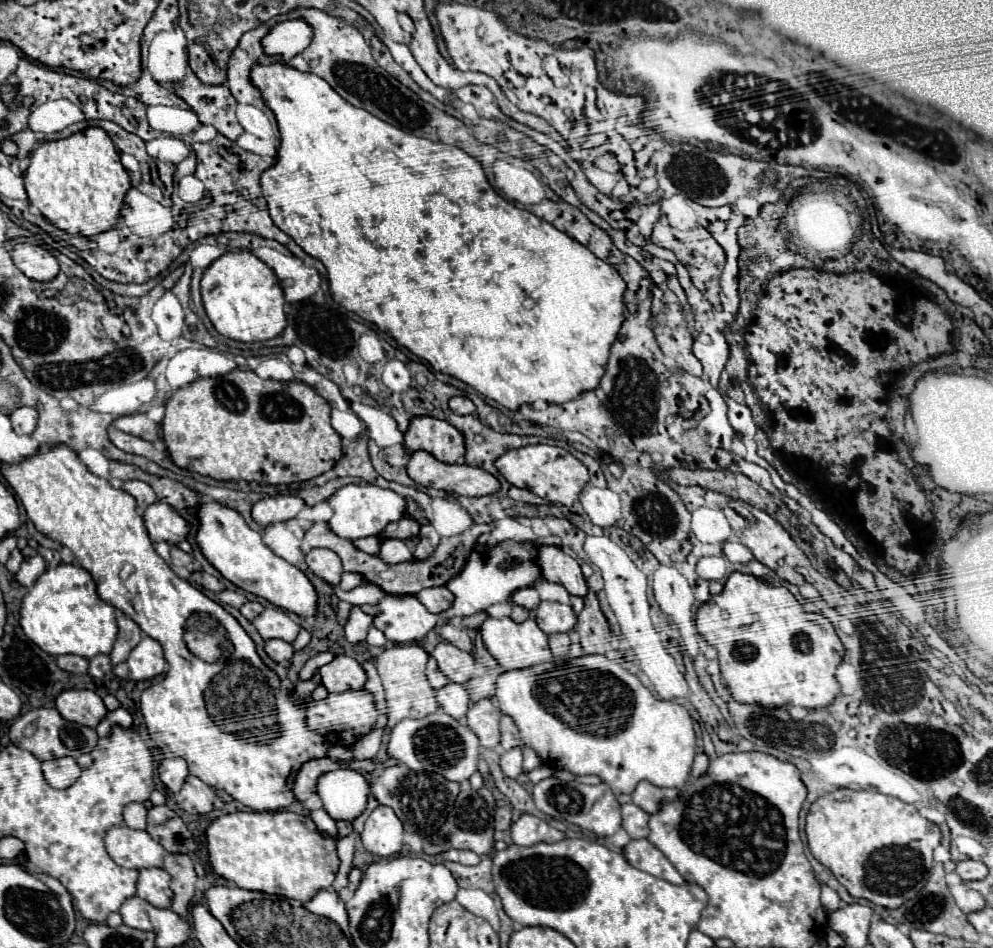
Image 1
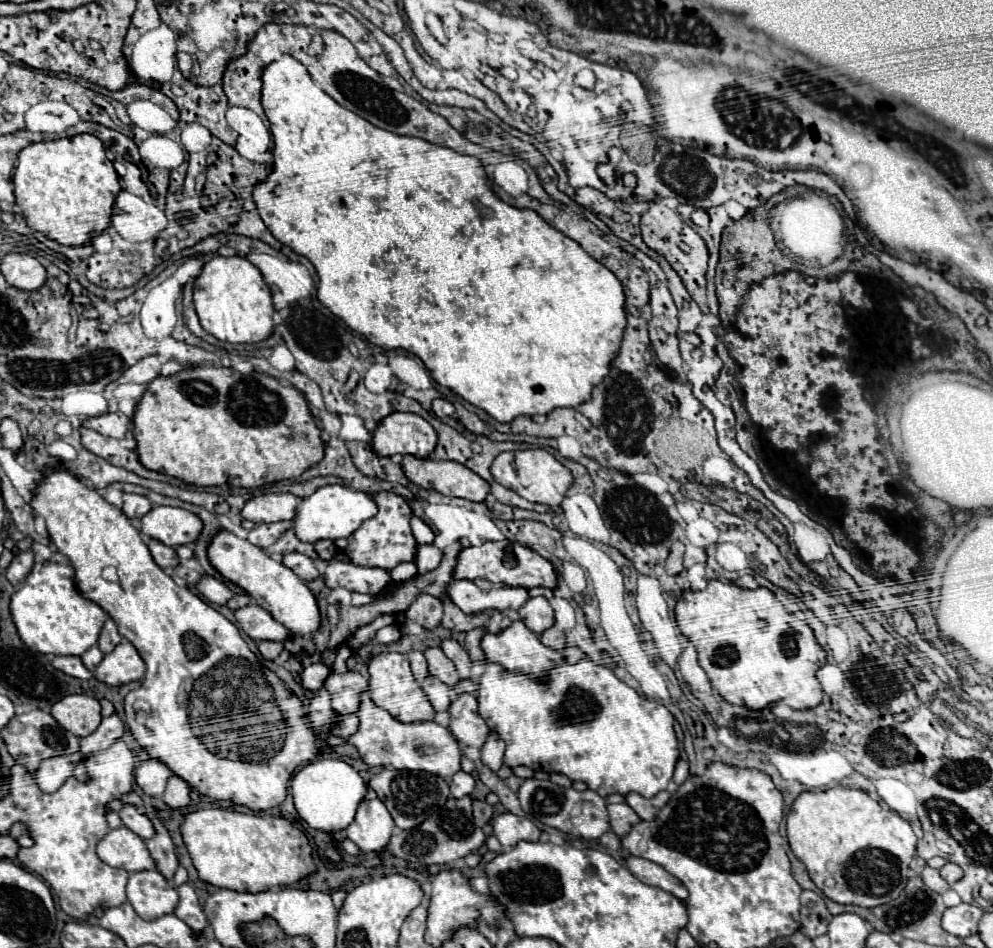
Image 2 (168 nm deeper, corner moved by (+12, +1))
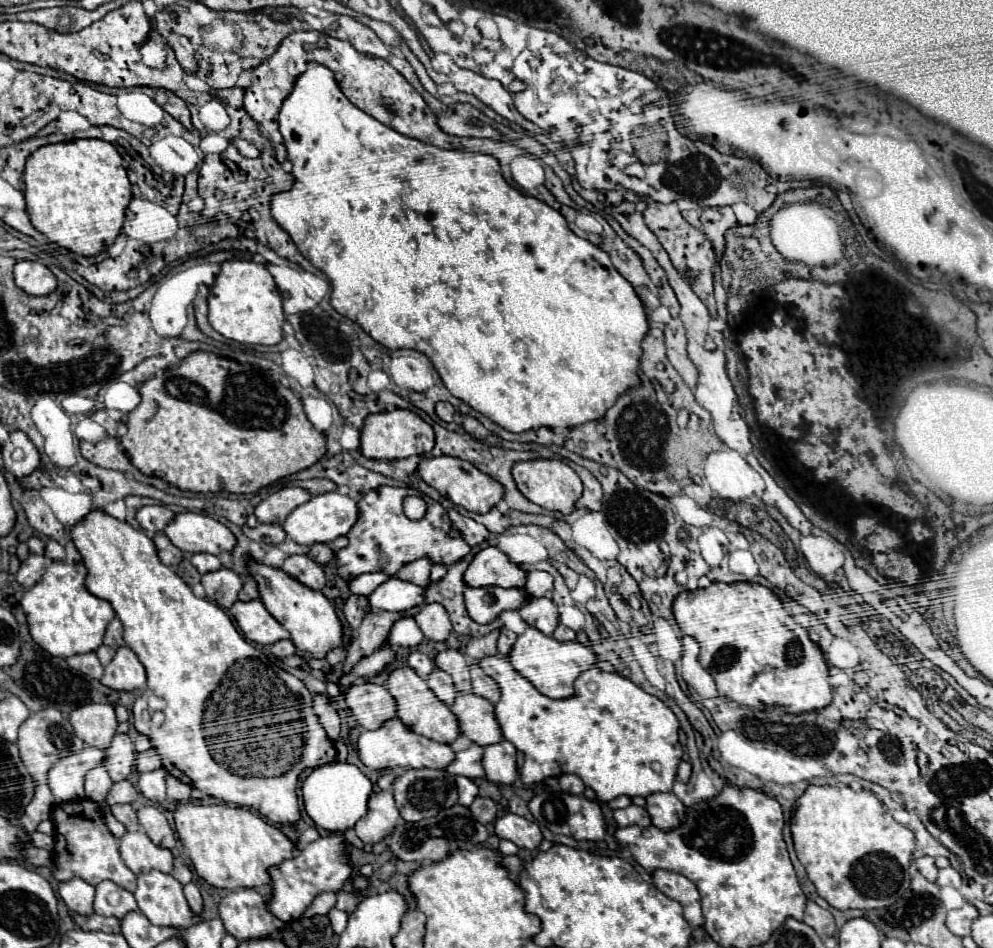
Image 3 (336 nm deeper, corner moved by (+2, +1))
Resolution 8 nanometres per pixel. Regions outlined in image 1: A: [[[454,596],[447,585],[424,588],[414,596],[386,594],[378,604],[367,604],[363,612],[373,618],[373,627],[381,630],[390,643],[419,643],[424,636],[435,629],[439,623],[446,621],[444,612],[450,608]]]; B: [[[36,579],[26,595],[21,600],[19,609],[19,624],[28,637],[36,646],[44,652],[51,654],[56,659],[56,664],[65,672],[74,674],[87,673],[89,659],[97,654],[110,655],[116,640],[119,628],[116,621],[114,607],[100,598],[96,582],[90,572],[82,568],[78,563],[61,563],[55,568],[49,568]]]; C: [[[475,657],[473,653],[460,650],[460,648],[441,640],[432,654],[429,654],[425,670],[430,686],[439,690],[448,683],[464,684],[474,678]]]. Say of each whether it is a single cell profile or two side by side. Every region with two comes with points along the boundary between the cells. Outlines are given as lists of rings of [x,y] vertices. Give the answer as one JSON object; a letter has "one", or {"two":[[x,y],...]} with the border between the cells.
{"A":{"two":[[415,595],[423,607],[434,613],[443,613]]},"B":{"two":[[55,657],[60,654],[75,654],[88,659]]},"C":{"two":[[429,657],[436,662],[437,667],[451,682]]}}

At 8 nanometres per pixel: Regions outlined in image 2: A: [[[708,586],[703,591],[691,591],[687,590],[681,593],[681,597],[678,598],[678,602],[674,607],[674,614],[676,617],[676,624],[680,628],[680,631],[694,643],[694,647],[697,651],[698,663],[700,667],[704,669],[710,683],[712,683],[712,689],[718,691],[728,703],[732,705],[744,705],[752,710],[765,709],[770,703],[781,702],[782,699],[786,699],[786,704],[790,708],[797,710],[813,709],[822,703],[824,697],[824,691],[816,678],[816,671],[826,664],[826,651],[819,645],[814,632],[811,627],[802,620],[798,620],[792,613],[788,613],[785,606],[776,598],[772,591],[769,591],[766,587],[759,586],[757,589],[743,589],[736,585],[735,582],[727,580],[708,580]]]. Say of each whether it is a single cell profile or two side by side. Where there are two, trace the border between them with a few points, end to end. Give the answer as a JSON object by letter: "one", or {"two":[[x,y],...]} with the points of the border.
{"A":"one"}

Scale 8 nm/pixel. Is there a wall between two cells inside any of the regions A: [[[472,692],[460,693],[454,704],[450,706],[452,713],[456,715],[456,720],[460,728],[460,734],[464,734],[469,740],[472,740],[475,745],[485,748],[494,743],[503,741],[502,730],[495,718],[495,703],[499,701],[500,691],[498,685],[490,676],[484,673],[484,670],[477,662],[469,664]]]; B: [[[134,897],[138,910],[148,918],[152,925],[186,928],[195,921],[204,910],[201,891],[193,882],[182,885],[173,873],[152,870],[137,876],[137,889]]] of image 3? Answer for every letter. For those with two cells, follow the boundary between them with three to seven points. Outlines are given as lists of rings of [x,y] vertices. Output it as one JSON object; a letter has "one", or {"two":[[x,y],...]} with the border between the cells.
{"A":{"two":[[472,692],[487,698],[494,704]]},"B":{"two":[[183,886],[183,895],[191,912],[196,917]]}}

